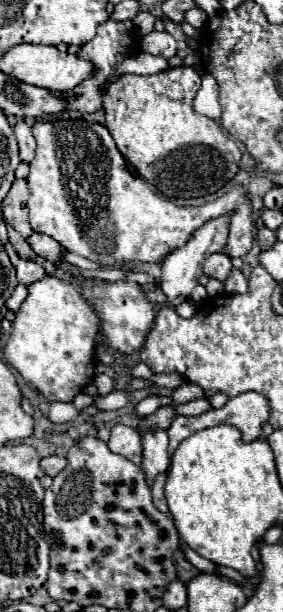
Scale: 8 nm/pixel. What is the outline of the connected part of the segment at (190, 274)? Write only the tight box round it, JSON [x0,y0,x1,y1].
[160,214,230,306]

